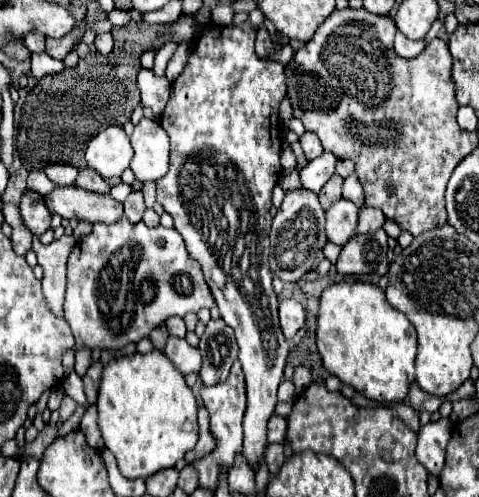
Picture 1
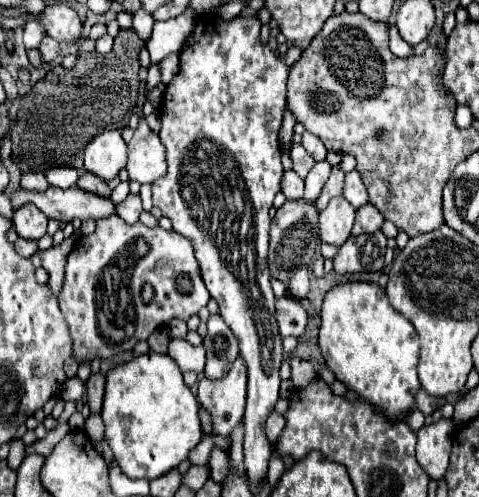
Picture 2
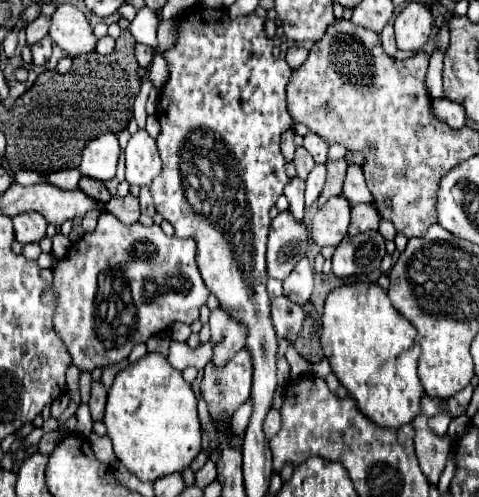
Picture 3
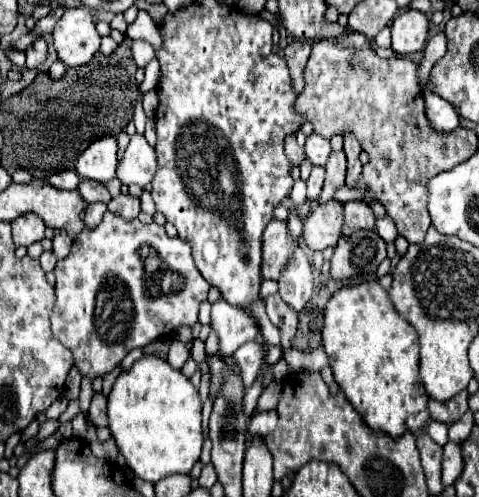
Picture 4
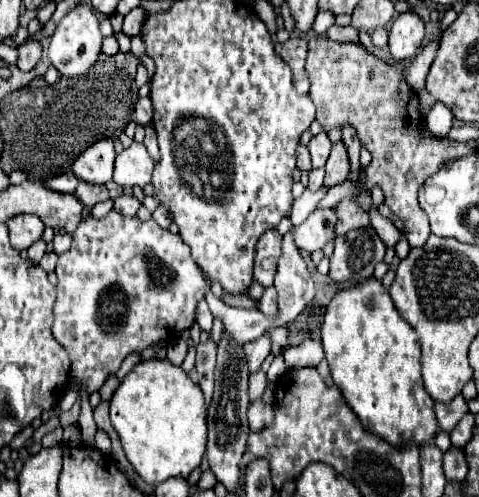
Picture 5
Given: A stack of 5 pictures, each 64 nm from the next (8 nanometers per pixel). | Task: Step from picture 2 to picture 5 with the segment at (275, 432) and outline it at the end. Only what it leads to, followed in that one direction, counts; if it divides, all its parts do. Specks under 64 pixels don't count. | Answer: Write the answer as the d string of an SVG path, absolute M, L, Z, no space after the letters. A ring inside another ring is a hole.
M254 400L248 408L248 422L250 422L250 430L258 432L262 428L266 428L272 422L274 414L272 414L272 406L264 404L262 400Z

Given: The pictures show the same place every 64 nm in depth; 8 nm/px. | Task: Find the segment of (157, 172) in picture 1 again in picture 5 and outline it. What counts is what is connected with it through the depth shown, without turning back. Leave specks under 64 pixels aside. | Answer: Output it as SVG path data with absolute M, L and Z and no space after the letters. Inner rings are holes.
M134 142L130 148L124 148L114 162L114 176L112 180L126 188L126 186L140 186L144 188L152 180L154 162L146 152L144 144Z

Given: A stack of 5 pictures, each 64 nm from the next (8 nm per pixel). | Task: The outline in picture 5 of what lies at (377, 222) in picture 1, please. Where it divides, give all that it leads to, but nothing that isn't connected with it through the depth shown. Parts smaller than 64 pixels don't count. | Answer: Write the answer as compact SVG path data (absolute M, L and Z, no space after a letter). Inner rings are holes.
M344 198L342 202L336 204L336 216L338 216L338 222L334 226L334 232L336 236L344 236L348 230L354 230L354 228L364 228L370 224L370 216L368 212L364 212L356 202L352 202L350 198Z

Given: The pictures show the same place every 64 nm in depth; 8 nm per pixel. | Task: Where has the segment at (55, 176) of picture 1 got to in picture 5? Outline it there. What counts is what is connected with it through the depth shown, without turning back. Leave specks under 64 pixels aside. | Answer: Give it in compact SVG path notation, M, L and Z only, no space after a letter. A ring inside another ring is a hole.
M66 172L64 176L54 176L52 180L48 180L48 182L46 182L46 186L48 186L50 190L54 190L54 192L72 194L72 192L76 190L76 186L78 186L78 178L76 178L74 174Z

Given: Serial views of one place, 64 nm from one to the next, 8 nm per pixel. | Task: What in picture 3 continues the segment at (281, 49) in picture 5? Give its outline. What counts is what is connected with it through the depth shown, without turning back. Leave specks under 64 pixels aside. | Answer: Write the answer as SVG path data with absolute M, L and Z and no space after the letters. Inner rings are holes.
M292 46L292 48L288 50L288 54L286 54L286 62L288 62L288 66L290 66L292 70L300 68L306 58L308 58L308 50L306 50L304 46Z

